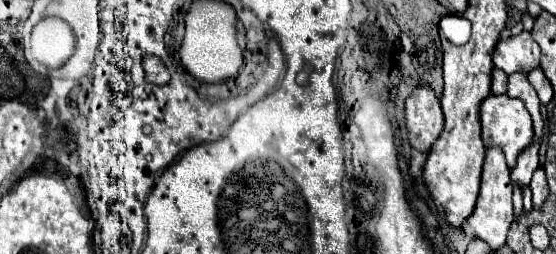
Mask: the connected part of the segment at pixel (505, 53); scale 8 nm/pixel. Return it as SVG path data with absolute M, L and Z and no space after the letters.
M522 31L518 37L500 39L492 53L492 61L494 67L502 69L506 75L514 75L514 71L530 73L540 63L540 47L530 33Z

